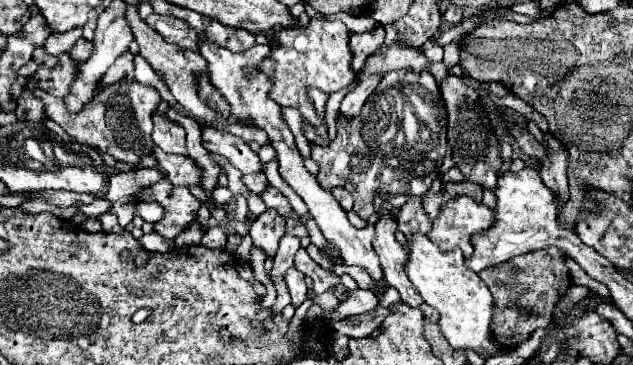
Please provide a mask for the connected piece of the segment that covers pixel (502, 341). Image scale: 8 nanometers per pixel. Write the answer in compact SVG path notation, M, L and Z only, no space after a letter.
M544 247L508 259L506 263L486 267L486 271L480 273L482 281L490 287L496 301L492 331L502 349L520 345L522 341L526 341L528 335L532 335L532 331L536 331L538 327L546 327L552 321L556 303L570 289L570 271L566 267L566 259L568 255L564 251L558 251L556 247Z

